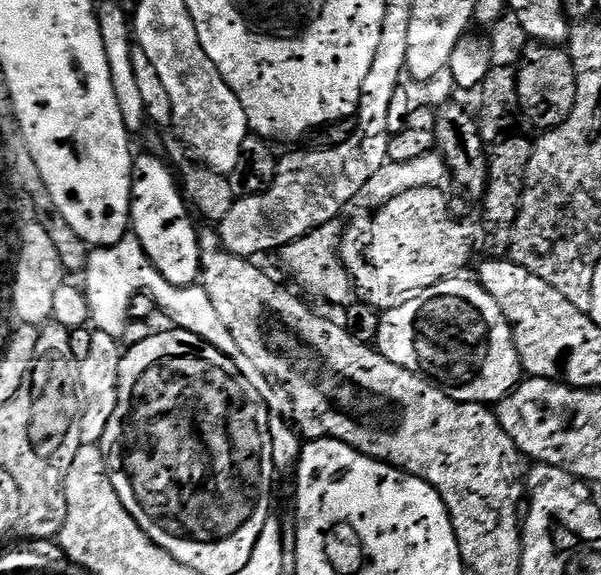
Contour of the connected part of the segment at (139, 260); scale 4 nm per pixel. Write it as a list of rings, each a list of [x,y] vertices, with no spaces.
[[[129,233],[122,241],[114,245],[89,250],[88,263],[84,266],[82,278],[84,278],[82,290],[88,302],[90,323],[95,330],[110,333],[110,337],[121,340],[130,327],[128,320],[130,301],[133,300],[135,294],[146,293],[156,302],[159,314],[161,316],[164,314],[172,322],[169,324],[173,328],[194,333],[202,337],[202,341],[214,345],[218,353],[230,357],[230,361],[238,365],[238,373],[242,373],[242,377],[246,377],[246,381],[250,381],[250,385],[258,389],[258,393],[265,401],[271,400],[270,381],[266,381],[264,374],[251,363],[250,357],[246,357],[246,353],[238,349],[238,344],[230,334],[230,329],[226,329],[226,324],[218,318],[218,312],[214,310],[210,297],[206,297],[204,288],[199,285],[195,287],[170,285],[170,281],[166,281],[166,277],[162,277],[162,273],[154,269],[150,257],[146,257],[135,235]]]

